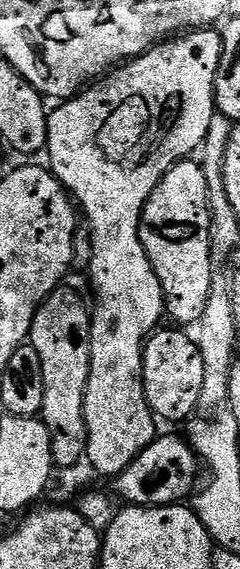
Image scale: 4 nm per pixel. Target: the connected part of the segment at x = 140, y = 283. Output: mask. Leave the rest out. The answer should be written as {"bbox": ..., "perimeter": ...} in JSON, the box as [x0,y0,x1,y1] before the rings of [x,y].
{"bbox":[45,28,222,479],"perimeter":[[[217,28],[196,29],[187,31],[173,39],[167,39],[150,49],[147,53],[142,53],[135,57],[133,61],[127,61],[121,67],[115,68],[109,75],[103,76],[97,83],[83,88],[77,95],[63,100],[59,109],[51,108],[48,113],[48,139],[46,140],[45,152],[50,153],[48,168],[54,174],[54,178],[60,182],[71,198],[86,212],[85,224],[92,235],[92,259],[88,270],[90,285],[94,288],[94,301],[92,305],[92,316],[90,319],[90,374],[88,375],[88,387],[86,388],[86,398],[84,399],[84,419],[88,427],[88,443],[86,444],[87,462],[94,464],[94,469],[102,477],[113,479],[118,477],[144,451],[153,443],[156,436],[154,424],[156,418],[154,412],[150,410],[148,399],[144,395],[144,379],[142,378],[142,350],[146,347],[146,339],[151,333],[159,328],[163,320],[166,304],[162,298],[162,288],[160,279],[148,259],[148,255],[142,246],[142,240],[138,234],[138,225],[142,222],[142,208],[148,203],[156,183],[164,179],[164,175],[178,161],[185,161],[191,155],[197,154],[201,150],[203,143],[206,142],[208,127],[212,127],[212,119],[216,112],[214,108],[214,88],[216,87],[216,75],[220,67],[222,58],[222,35]]]}

